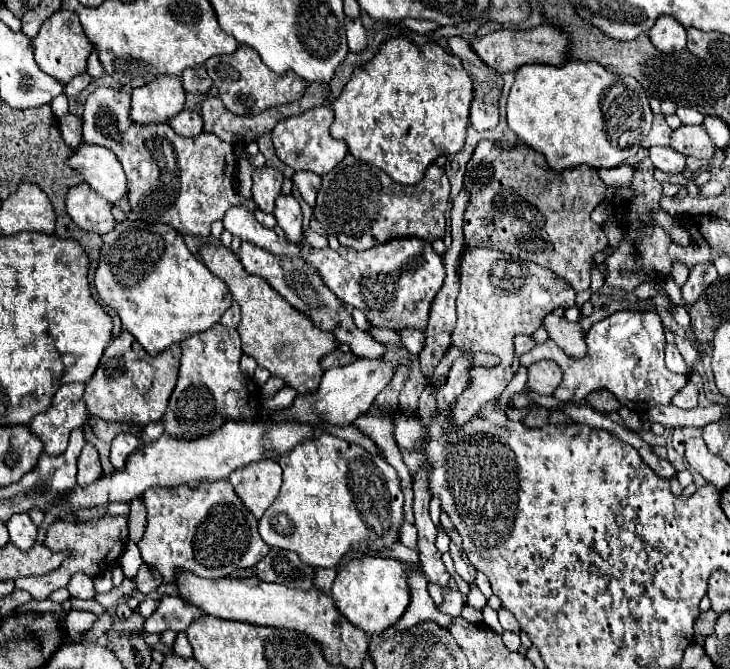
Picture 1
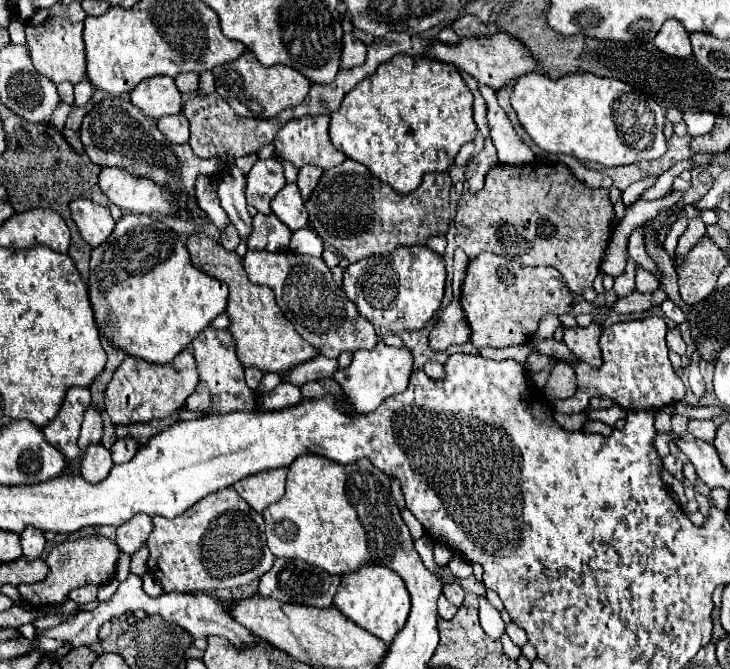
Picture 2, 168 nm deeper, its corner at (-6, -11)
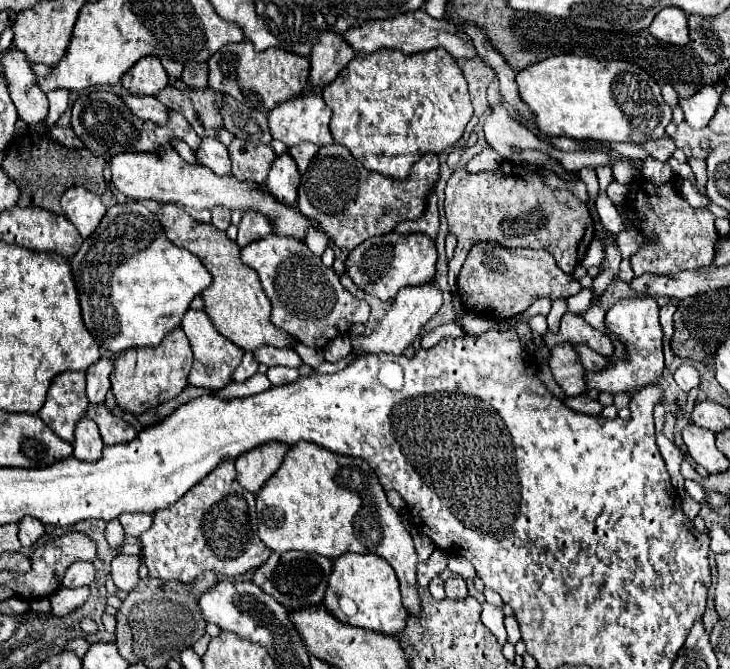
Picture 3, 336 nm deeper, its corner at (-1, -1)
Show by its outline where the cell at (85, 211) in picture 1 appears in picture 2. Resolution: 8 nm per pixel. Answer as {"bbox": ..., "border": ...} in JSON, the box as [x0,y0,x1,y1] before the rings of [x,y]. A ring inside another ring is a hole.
{"bbox":[70,198,114,246],"border":[[[86,198],[72,200],[70,212],[82,238],[90,246],[100,246],[114,230],[114,220],[110,216],[110,210],[92,200],[86,200]]]}

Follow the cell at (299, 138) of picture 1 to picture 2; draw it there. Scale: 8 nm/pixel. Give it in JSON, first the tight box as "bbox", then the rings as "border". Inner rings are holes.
{"bbox":[274,114,346,170],"border":[[[322,114],[322,116],[308,116],[308,118],[300,118],[300,120],[290,120],[286,122],[280,132],[274,138],[274,146],[276,146],[276,156],[282,160],[292,162],[296,168],[302,168],[306,164],[314,164],[322,170],[326,168],[334,168],[338,164],[342,164],[342,160],[346,160],[346,156],[342,152],[338,152],[334,148],[334,144],[328,138],[328,124],[330,124],[330,116]]]}

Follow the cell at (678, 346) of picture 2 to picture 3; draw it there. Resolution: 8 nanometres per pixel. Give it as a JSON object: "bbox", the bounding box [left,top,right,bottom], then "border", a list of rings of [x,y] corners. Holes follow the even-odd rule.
{"bbox":[661,302,677,338],"border":[[[671,302],[661,308],[661,328],[663,328],[663,334],[667,338],[673,336],[673,314],[675,314],[675,310],[677,310],[677,306]]]}

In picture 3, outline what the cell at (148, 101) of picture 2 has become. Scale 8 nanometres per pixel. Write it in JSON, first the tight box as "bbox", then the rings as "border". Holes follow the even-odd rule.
{"bbox":[121,56,167,96],"border":[[[145,56],[123,74],[121,84],[135,96],[153,96],[167,86],[167,72],[157,56]]]}

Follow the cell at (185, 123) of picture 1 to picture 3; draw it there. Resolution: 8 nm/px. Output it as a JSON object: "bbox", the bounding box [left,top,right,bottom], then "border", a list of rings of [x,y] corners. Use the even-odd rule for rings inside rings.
{"bbox":[123,94,169,124],"border":[[[125,94],[123,102],[141,120],[151,120],[151,122],[157,122],[157,124],[165,124],[165,120],[169,118],[169,108],[165,108],[153,96],[131,96],[131,94]]]}

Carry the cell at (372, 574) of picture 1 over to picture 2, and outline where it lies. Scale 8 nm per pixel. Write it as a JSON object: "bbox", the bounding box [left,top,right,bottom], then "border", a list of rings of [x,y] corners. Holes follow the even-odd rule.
{"bbox":[334,566,410,644],"border":[[[364,566],[350,574],[344,574],[334,596],[334,606],[360,628],[378,636],[386,644],[390,644],[406,624],[410,612],[410,596],[404,580],[386,566]]]}

